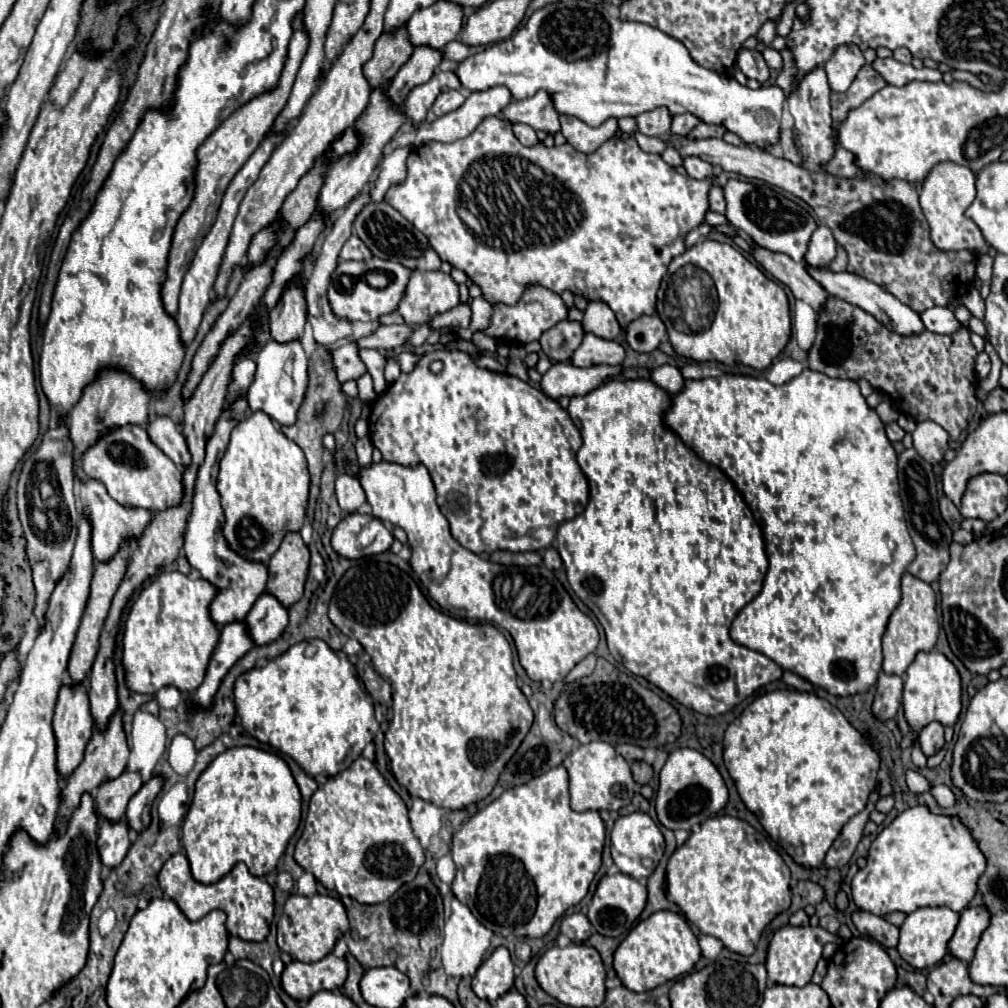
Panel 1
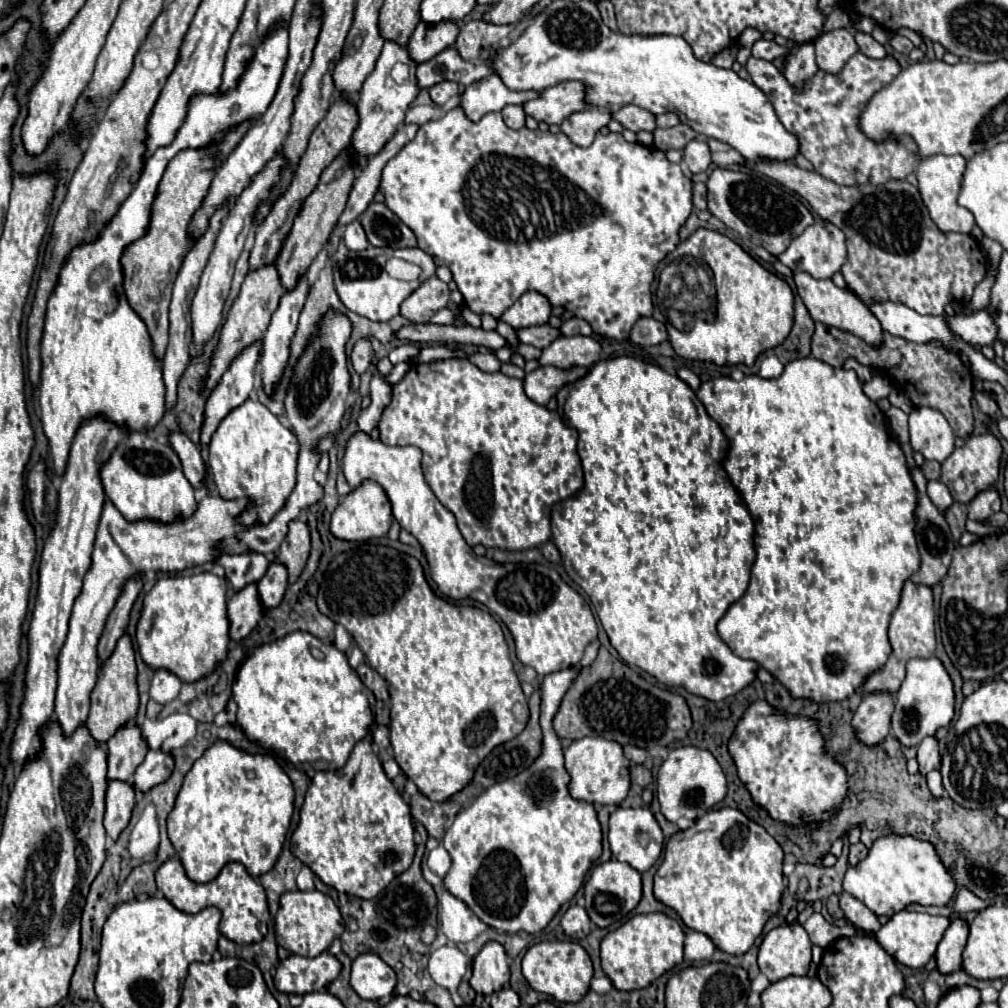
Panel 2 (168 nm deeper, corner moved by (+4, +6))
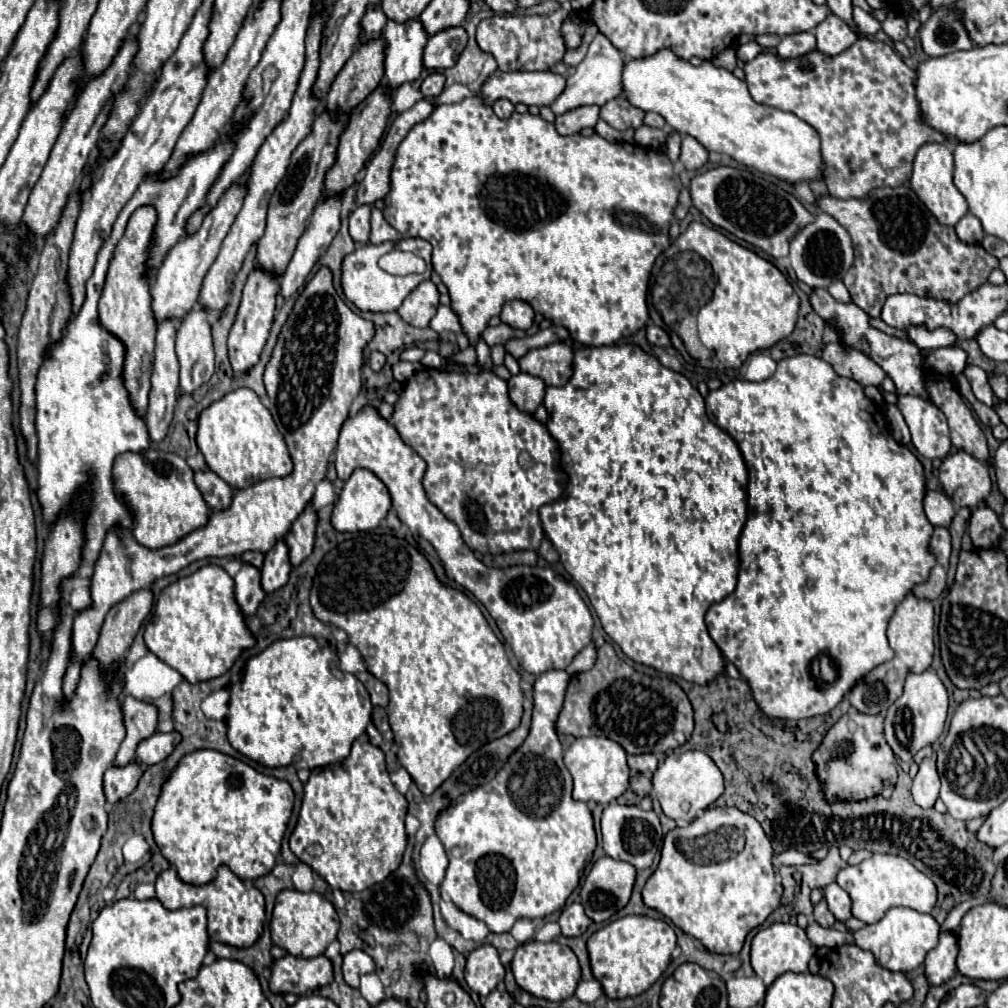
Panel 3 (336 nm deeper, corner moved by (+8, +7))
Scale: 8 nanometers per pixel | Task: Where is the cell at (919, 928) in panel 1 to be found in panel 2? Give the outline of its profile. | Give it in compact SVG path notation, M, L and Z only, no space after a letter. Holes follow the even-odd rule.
M896 912L880 930L874 932L874 940L900 964L908 968L922 968L936 952L936 946L944 934L944 930L950 926L950 920L944 916L930 916L922 912Z

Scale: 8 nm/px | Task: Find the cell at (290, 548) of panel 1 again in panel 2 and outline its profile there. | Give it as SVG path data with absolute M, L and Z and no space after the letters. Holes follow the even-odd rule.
M292 520L288 524L288 534L274 558L274 562L282 562L288 568L288 582L296 582L302 568L306 566L310 554L310 528L306 522Z

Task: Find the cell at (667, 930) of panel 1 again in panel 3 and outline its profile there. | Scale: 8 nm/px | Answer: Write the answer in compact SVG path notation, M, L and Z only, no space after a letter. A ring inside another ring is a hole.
M626 915L616 919L588 939L592 973L602 983L604 993L610 999L624 999L644 993L666 971L674 947L674 929L662 919L644 915Z

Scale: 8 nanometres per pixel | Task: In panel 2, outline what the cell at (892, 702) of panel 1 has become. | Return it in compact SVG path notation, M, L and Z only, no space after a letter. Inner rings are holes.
M874 692L862 698L862 704L854 712L852 718L852 728L856 730L856 738L864 742L864 746L878 746L888 734L890 734L890 716L894 712L894 700L886 692Z

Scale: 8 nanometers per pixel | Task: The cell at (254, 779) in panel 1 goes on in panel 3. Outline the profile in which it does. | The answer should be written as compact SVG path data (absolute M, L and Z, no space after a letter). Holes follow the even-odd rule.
M198 749L180 761L158 797L152 831L162 855L176 867L178 877L190 885L204 885L216 877L220 865L228 865L242 881L258 879L272 871L288 819L292 815L294 791L288 781L258 773L250 765L214 749Z

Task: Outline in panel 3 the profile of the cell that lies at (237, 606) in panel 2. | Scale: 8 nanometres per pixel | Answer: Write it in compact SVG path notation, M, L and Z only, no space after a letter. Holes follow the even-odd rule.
M242 565L242 569L234 577L234 591L236 591L236 603L244 617L256 613L258 605L264 599L264 591L260 587L260 571L252 569L252 565Z

